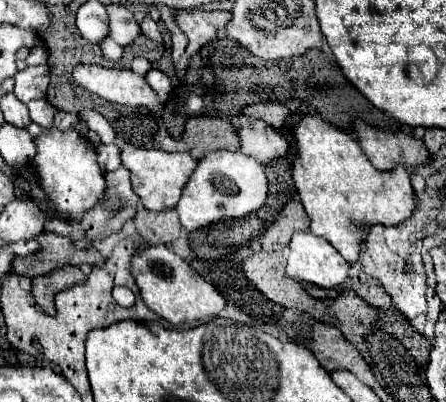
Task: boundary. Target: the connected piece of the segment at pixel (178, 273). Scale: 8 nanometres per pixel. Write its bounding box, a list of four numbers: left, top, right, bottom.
[132,245,226,325]

